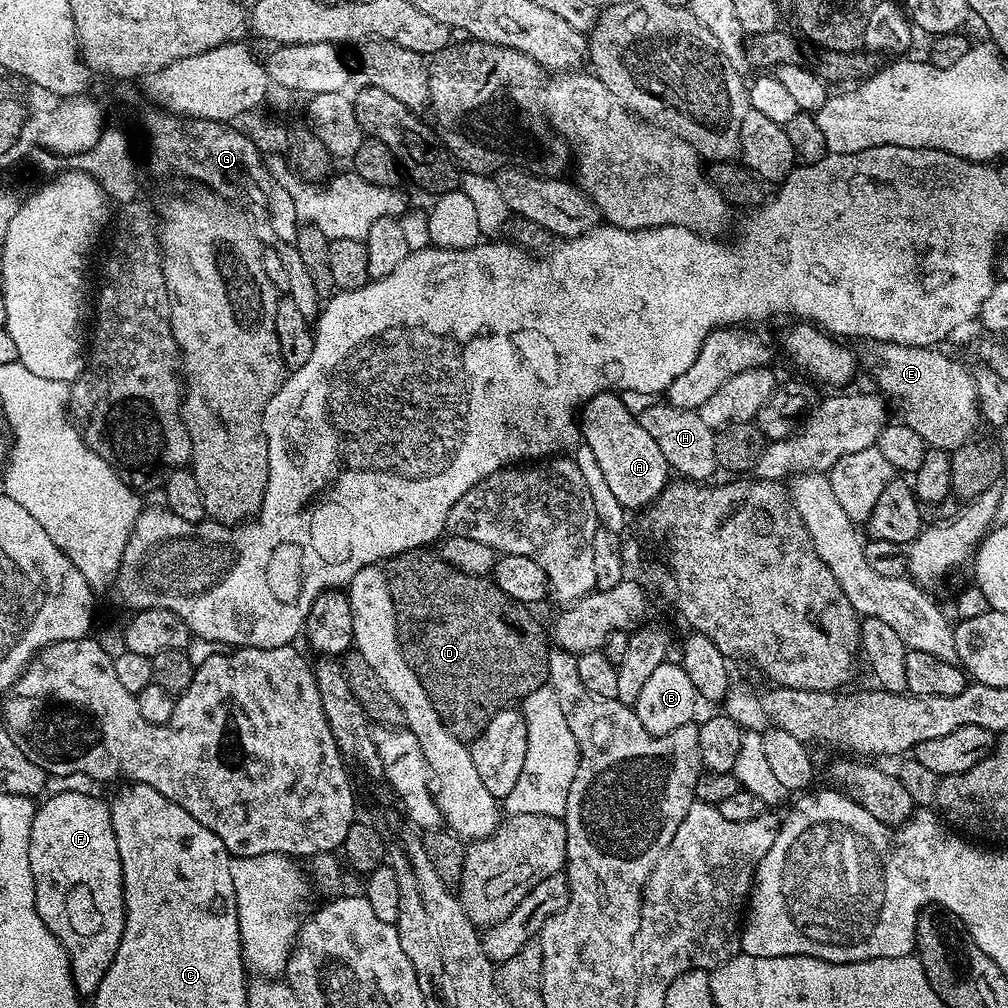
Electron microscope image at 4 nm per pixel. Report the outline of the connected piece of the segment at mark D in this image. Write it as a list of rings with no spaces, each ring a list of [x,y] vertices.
[[[413,550],[393,556],[391,560],[387,561],[386,571],[390,586],[390,598],[394,598],[396,629],[398,630],[398,642],[402,654],[414,670],[418,682],[422,682],[422,690],[426,690],[430,702],[434,702],[434,710],[438,710],[438,718],[442,718],[446,730],[450,730],[450,734],[454,734],[454,738],[465,742],[476,740],[478,734],[482,734],[482,730],[486,730],[486,726],[490,726],[490,718],[494,718],[494,714],[498,714],[504,708],[513,707],[517,702],[522,702],[527,696],[534,694],[534,690],[548,684],[550,636],[545,625],[543,628],[536,621],[536,616],[532,613],[534,611],[529,605],[521,604],[514,598],[508,597],[491,579],[460,572],[454,566],[448,565],[441,556],[432,550]]]

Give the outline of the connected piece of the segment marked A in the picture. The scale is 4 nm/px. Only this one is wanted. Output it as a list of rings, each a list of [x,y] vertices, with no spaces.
[[[599,392],[584,403],[578,413],[582,444],[594,450],[595,459],[611,493],[625,510],[647,509],[670,483],[670,469],[658,442],[639,425],[637,413],[626,410],[615,392]]]

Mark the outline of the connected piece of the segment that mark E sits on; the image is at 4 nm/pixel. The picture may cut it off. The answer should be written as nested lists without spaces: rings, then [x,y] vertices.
[[[877,343],[872,352],[872,360],[876,363],[876,384],[881,393],[891,403],[896,403],[896,408],[900,411],[899,419],[918,438],[924,440],[929,449],[951,453],[953,450],[964,446],[973,439],[976,427],[982,424],[980,410],[976,399],[975,382],[973,373],[956,360],[951,360],[946,353],[940,352],[939,347],[919,348],[918,346],[906,346],[905,344],[885,344]]]

